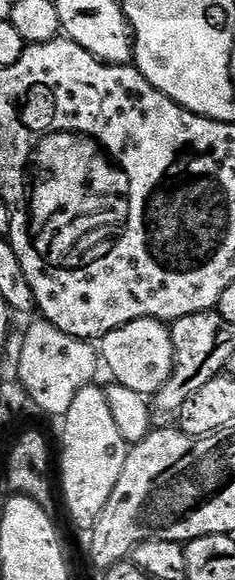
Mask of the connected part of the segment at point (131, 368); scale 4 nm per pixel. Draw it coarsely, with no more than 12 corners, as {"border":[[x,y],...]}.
{"border":[[149,317],[99,342],[115,384],[154,395],[176,358],[171,328]]}

